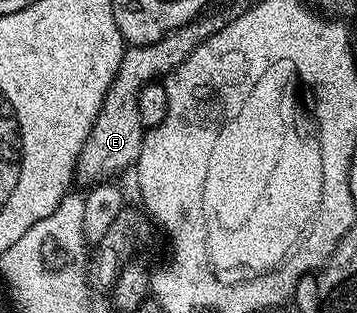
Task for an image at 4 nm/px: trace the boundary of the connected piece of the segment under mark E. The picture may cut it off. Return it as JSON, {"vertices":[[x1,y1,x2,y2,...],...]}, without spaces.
{"vertices":[[200,16,189,24,182,25,160,41,154,41,152,45,132,45,124,48,117,75,103,97,103,108,83,144,76,163,76,174,80,180,89,181,88,183,109,181,115,178,113,176,138,164,145,132,139,113,139,91,152,79,158,78,155,77,158,73,172,73,205,38,223,28,224,18,207,16]]}

